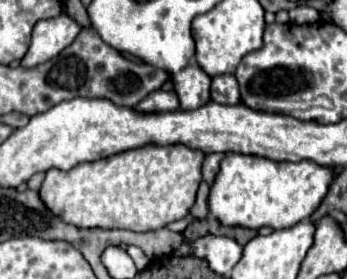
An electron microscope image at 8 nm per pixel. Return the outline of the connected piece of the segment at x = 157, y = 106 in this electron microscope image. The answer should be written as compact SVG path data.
M153 91L151 95L147 95L147 99L143 99L135 109L143 111L143 113L161 113L161 111L175 111L179 109L179 97L175 95L175 91Z

